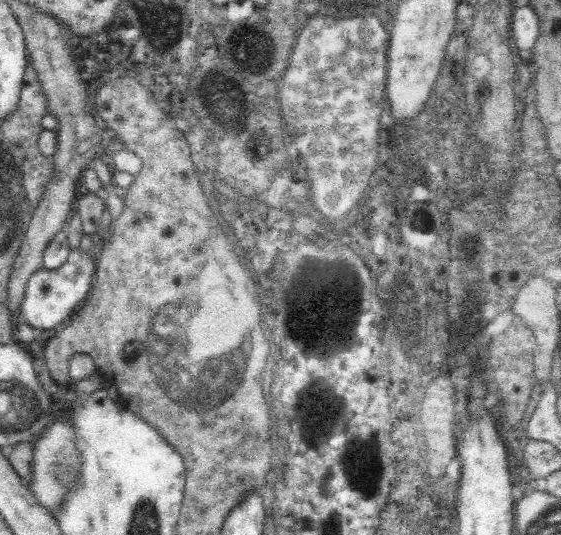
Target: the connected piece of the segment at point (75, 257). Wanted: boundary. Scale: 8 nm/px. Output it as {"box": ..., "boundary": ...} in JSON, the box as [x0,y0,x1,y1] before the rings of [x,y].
{"box":[19,246,96,332],"boundary":[[[79,246],[71,249],[66,262],[60,268],[50,270],[42,267],[31,274],[19,311],[19,318],[33,328],[46,328],[57,332],[65,325],[78,306],[86,301],[94,279],[96,260],[90,251]]]}

